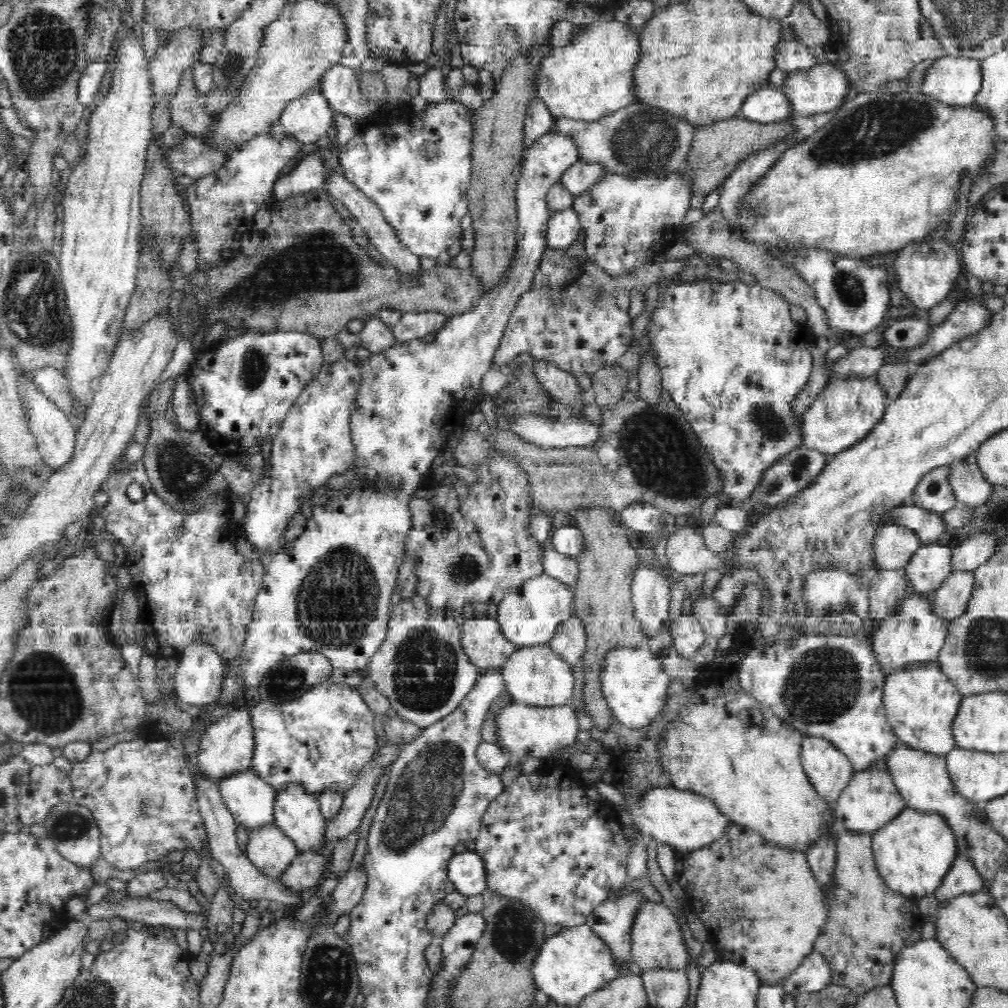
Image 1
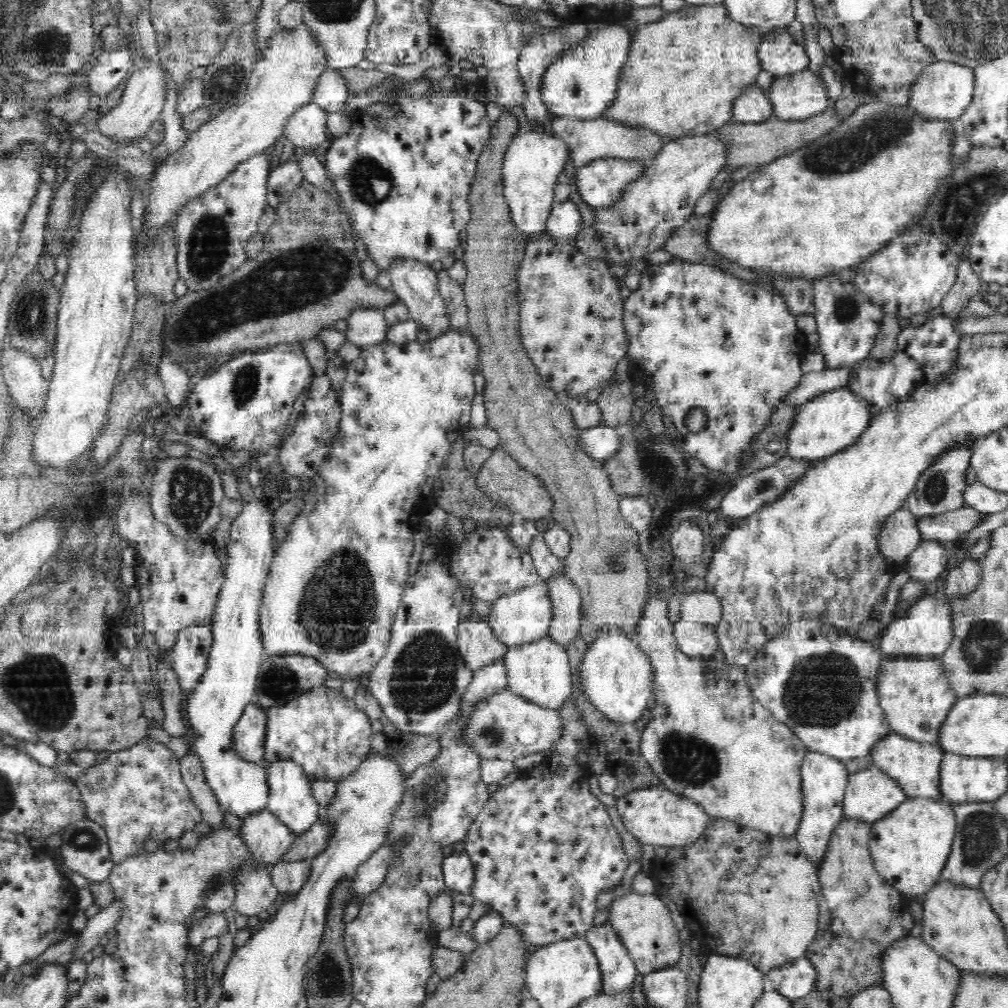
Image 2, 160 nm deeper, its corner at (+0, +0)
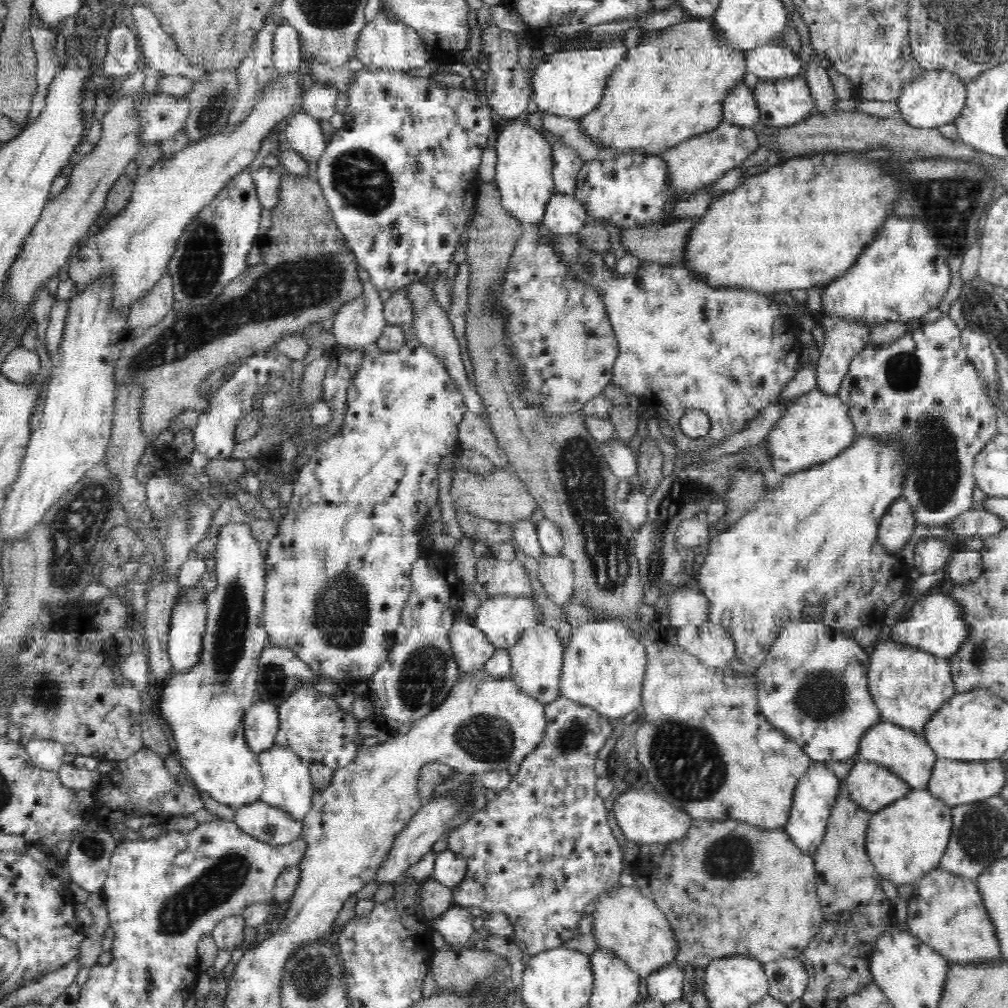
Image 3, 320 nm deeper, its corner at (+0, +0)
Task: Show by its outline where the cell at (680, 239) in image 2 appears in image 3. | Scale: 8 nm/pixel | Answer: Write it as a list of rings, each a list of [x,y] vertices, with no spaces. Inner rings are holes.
[[[682,220],[661,228],[623,229],[620,242],[641,263],[682,264],[690,231],[698,220]]]

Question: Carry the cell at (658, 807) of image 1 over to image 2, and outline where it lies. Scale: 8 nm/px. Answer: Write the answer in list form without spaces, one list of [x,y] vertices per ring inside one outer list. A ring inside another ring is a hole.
[[[664,785],[640,788],[622,795],[617,800],[618,814],[626,830],[643,844],[665,847],[685,847],[694,844],[710,826],[712,818],[703,804],[688,799],[674,791],[666,790]]]

